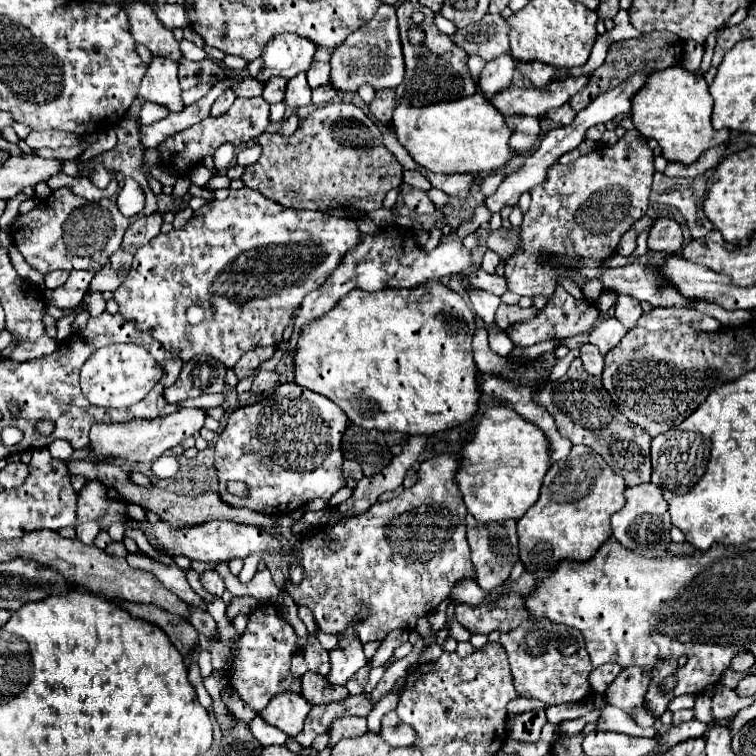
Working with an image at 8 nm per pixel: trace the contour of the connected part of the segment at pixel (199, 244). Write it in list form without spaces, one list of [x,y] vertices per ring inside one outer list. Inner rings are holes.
[[[248,187],[230,189],[224,201],[214,199],[210,205],[198,209],[182,229],[174,229],[168,235],[160,233],[144,245],[132,261],[126,281],[114,291],[114,299],[124,319],[136,321],[140,331],[150,333],[182,361],[208,353],[232,369],[246,351],[258,345],[282,343],[282,333],[288,327],[292,311],[306,293],[326,281],[340,265],[344,253],[358,241],[360,231],[354,219],[332,217],[322,211],[288,209]],[[194,303],[206,311],[200,325],[186,321],[186,309]]]

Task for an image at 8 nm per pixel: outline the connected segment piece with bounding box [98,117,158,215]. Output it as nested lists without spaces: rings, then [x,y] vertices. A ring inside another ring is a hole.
[[[124,117],[116,125],[116,133],[118,133],[118,145],[112,151],[106,151],[98,157],[100,161],[104,161],[104,165],[108,165],[108,169],[112,169],[114,173],[120,173],[120,181],[118,181],[120,185],[124,183],[126,177],[132,177],[140,183],[146,195],[146,207],[142,209],[140,215],[150,215],[158,211],[158,205],[142,171],[142,145],[138,139],[138,119]]]

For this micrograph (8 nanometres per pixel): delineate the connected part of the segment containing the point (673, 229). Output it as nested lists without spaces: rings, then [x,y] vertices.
[[[656,219],[648,233],[648,249],[664,253],[680,253],[684,243],[682,229],[674,219]]]

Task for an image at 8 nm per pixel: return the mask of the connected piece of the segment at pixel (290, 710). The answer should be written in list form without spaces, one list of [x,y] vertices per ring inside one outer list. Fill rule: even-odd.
[[[284,691],[276,695],[260,715],[266,723],[278,727],[280,731],[288,733],[290,737],[296,737],[302,731],[302,723],[310,711],[310,703],[292,691]]]

